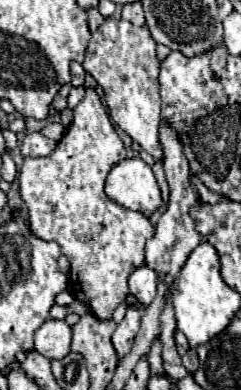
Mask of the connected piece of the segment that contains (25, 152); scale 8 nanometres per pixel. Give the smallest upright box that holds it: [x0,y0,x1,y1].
[20,132,56,156]

